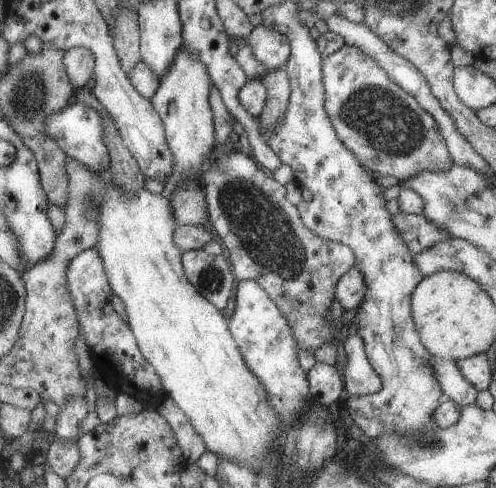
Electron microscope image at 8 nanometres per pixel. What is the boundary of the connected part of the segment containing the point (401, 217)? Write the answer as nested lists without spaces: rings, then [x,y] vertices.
[[[403,213],[395,215],[393,223],[402,240],[415,254],[424,252],[442,241],[454,238],[450,233],[447,233],[446,229],[438,226],[434,221],[431,222],[423,214]]]

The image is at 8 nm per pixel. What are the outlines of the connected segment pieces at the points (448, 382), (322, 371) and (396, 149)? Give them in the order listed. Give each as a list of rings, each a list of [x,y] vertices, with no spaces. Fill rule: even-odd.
[[[432,354],[429,359],[444,392],[444,399],[453,400],[460,408],[476,405],[478,391],[462,376],[454,362],[442,360]]]
[[[317,362],[307,370],[307,379],[311,398],[327,408],[332,402],[340,400],[342,391],[345,390],[342,376],[334,365]]]
[[[345,44],[335,53],[323,58],[322,74],[325,86],[325,109],[338,138],[367,169],[378,175],[395,176],[403,182],[424,171],[446,172],[455,165],[434,117],[424,110],[409,92],[402,90],[398,84],[390,80],[388,73],[363,50]]]

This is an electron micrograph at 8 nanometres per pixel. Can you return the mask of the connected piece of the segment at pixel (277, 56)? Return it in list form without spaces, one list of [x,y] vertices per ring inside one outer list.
[[[258,25],[248,35],[250,48],[267,70],[273,71],[288,64],[291,46],[287,36],[274,27]]]

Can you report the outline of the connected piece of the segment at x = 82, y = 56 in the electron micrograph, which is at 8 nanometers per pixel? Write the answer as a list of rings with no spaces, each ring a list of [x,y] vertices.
[[[74,47],[66,51],[64,64],[72,86],[84,89],[95,76],[95,56],[86,47]]]

